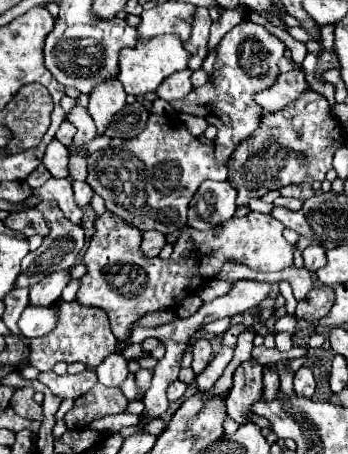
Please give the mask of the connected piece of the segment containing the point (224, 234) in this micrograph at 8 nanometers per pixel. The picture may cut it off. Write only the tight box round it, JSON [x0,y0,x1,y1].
[77,211,293,341]

